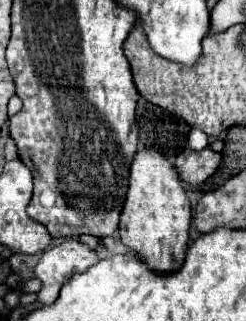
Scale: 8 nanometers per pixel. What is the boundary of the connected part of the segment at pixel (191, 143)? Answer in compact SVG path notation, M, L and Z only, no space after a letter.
M192 129L188 135L188 147L192 149L204 149L208 145L208 135L202 129Z

